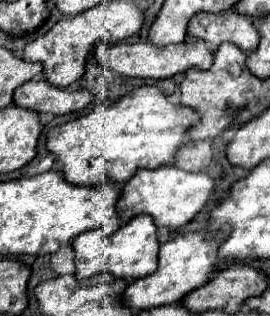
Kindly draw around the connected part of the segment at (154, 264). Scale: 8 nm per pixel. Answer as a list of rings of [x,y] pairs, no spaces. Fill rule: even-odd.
[[[138,214],[128,224],[124,224],[114,234],[102,234],[102,230],[90,230],[74,238],[74,264],[76,264],[76,276],[78,278],[90,278],[98,274],[112,274],[118,278],[134,280],[148,276],[156,272],[158,268],[158,236],[156,236],[156,224],[152,216]]]

